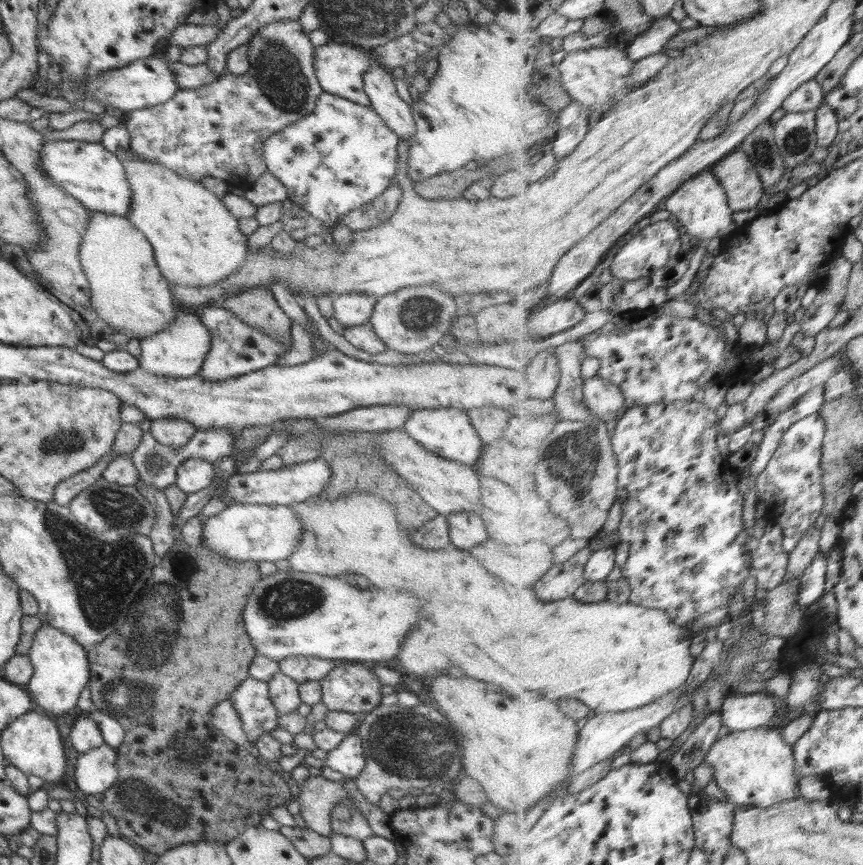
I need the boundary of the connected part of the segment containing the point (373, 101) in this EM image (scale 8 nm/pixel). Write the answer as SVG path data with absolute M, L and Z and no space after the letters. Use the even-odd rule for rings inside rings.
M379 65L371 66L363 76L370 107L380 116L398 139L410 141L416 133L412 110L396 92L390 71Z

